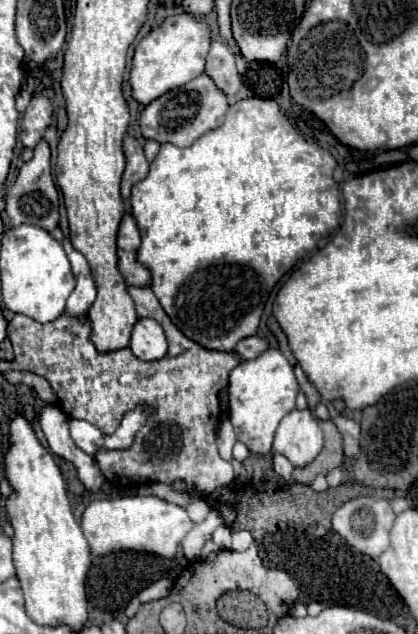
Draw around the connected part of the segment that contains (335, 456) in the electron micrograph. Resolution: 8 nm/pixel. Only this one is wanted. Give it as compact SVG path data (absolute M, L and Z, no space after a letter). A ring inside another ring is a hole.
M318 421L324 431L324 449L322 453L302 467L302 483L310 485L316 475L326 475L328 471L344 465L344 451L342 451L342 435L338 433L336 425L332 421Z

